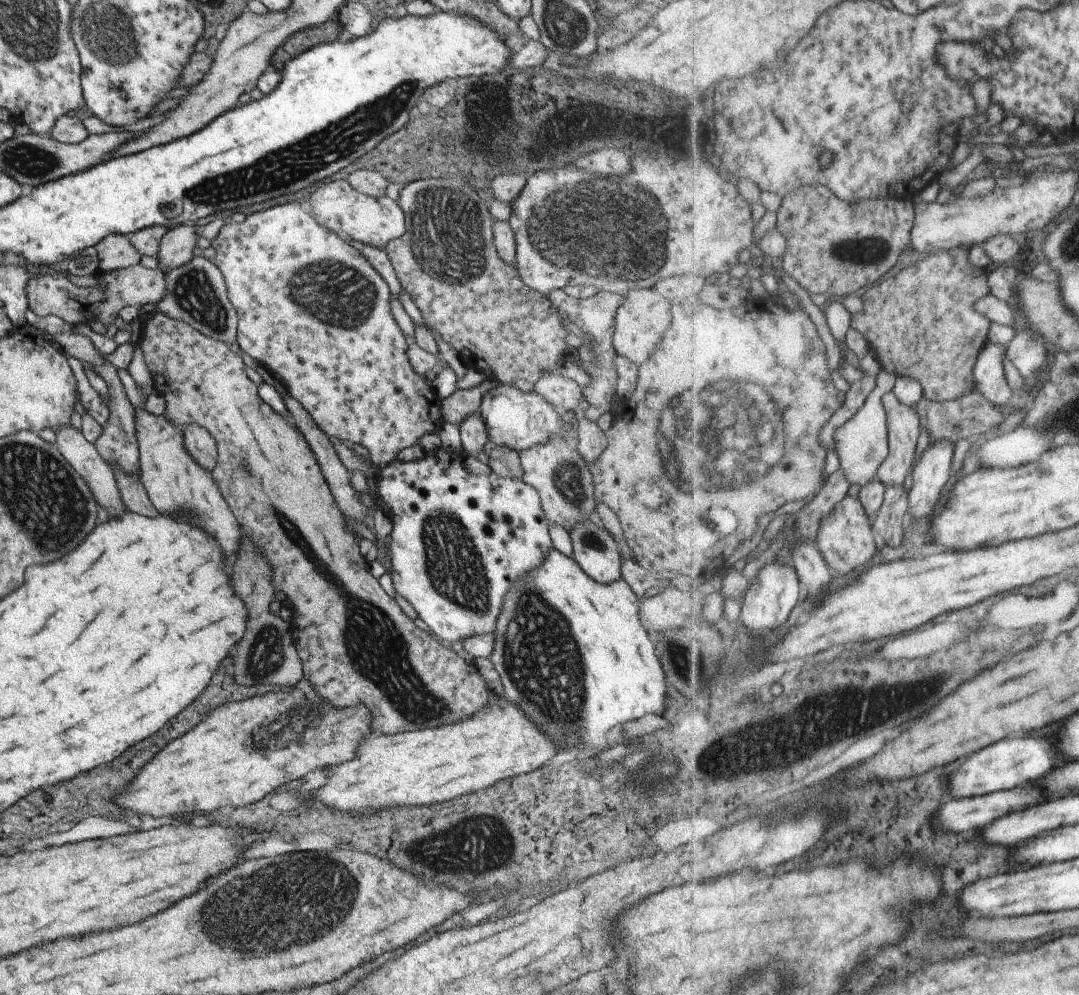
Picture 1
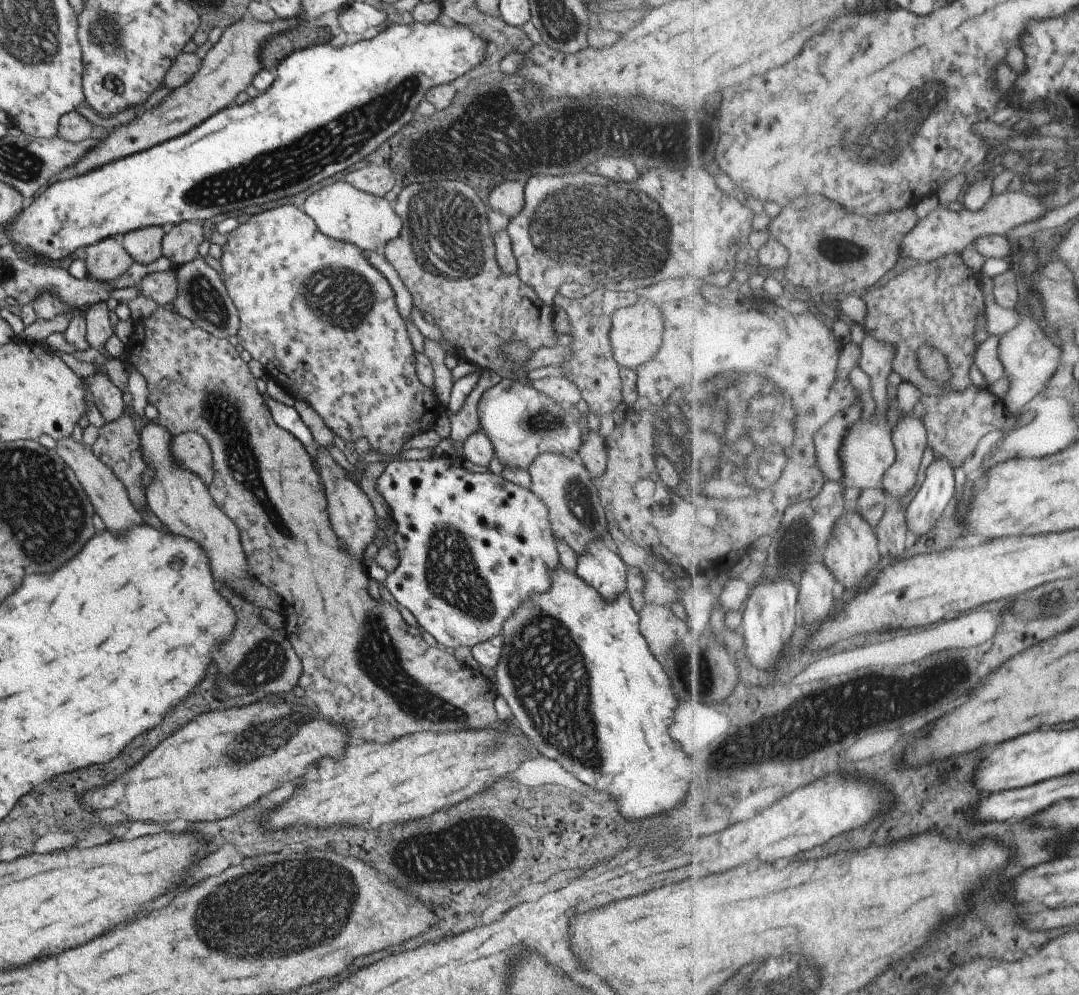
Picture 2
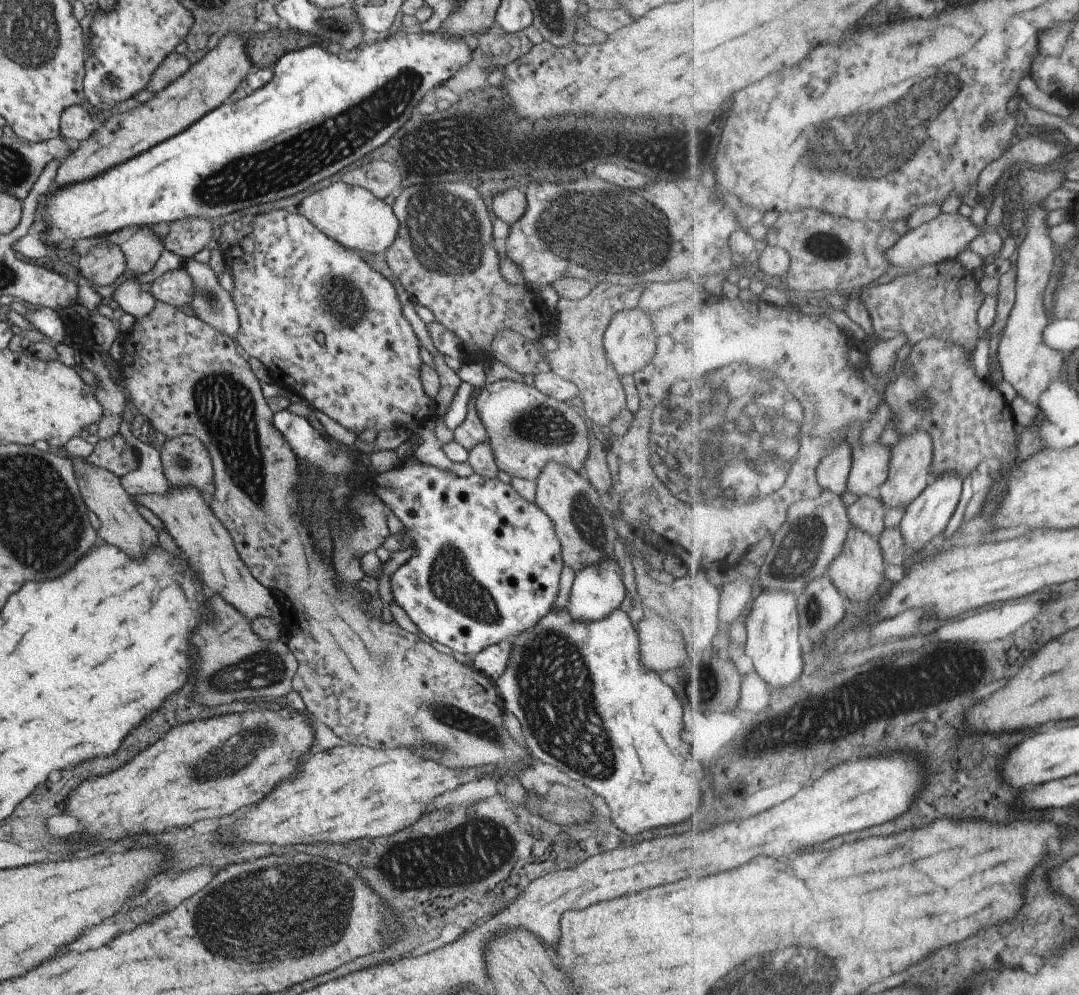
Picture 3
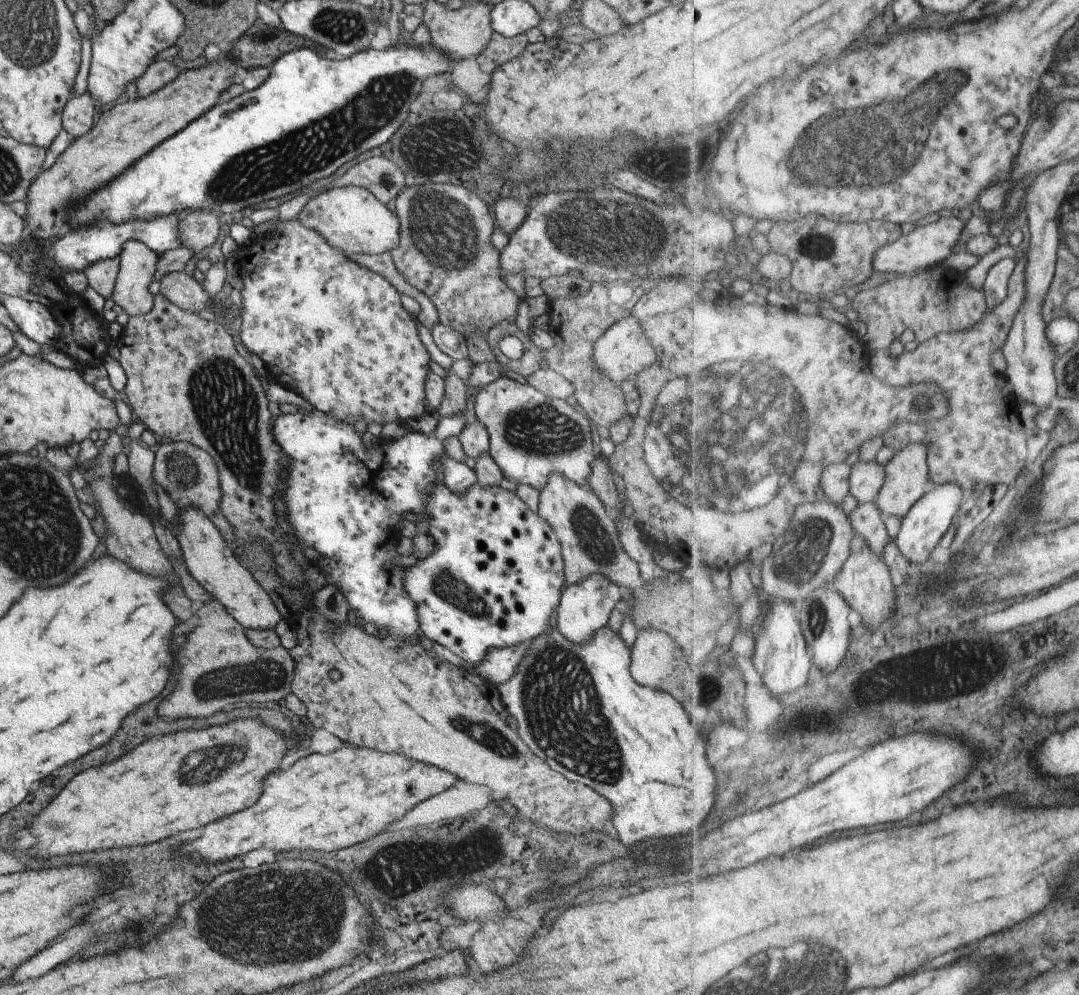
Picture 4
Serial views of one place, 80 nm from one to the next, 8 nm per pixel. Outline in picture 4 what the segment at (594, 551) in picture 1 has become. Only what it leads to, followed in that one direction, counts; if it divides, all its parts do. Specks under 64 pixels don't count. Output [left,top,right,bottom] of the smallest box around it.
[555,576,621,644]

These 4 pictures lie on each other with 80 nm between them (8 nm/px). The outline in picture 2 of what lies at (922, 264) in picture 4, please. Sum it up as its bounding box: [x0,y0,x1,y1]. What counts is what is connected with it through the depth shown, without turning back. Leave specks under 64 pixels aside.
[901,190,1048,264]

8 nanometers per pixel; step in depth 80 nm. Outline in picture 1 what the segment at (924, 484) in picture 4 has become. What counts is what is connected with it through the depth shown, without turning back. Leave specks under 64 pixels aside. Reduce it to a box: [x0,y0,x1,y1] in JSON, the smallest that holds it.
[878,391,922,485]

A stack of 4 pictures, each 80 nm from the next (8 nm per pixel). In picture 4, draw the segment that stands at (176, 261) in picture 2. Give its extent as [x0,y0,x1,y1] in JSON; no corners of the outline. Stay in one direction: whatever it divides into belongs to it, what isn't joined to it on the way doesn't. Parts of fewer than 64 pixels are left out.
[177,210,219,254]

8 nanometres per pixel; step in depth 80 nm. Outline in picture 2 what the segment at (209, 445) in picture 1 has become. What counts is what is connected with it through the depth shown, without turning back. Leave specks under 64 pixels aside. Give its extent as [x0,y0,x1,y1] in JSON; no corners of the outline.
[169,432,214,486]

